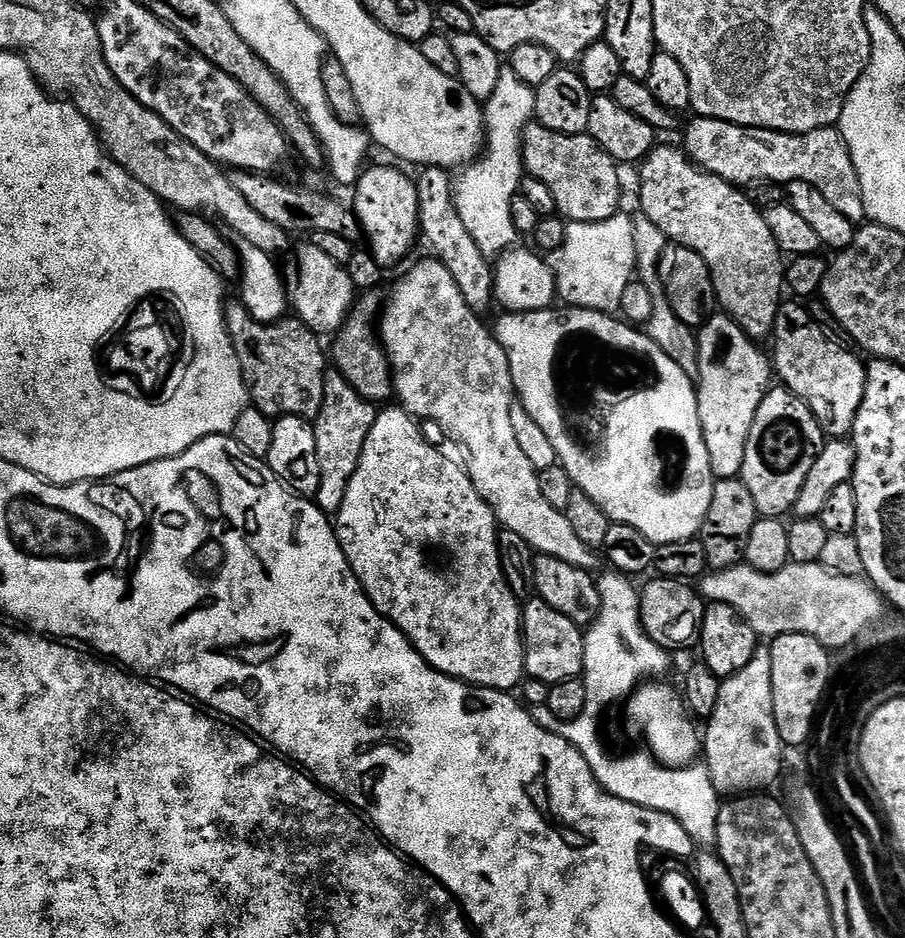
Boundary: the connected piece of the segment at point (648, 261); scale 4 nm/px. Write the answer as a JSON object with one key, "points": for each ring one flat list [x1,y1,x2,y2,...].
{"points":[[643,214,637,217,636,222,624,215,611,216,610,219,604,220,600,224,568,224,567,242,558,251,551,253,550,256,550,267,553,274,556,275,556,290,559,299,564,300,565,305,574,308,589,308,595,312,609,314,619,313,622,293,625,291,627,284,634,280,632,271,635,270,637,264,637,277,648,288,653,298,653,312,646,323,647,336,682,368,684,375,696,378,698,377,698,350,695,331,682,323,681,319,674,314,674,310,670,308,669,300,665,298,660,282,659,264,662,254,668,247,667,236,662,234,662,230,658,229,658,226]]}

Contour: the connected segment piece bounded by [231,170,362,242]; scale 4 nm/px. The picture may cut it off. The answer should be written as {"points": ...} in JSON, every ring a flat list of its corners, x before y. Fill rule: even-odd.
{"points":[[239,170,231,173,232,185,246,202,250,202,251,208,256,213,262,214,262,218,267,218,269,222,274,222,276,226,282,226,284,232,295,234,295,232,325,232,326,234,338,234,342,238,353,242,359,241,362,231,359,221,353,209,343,204,340,200,335,200,332,196,327,196,324,192,311,192,308,188,295,188,292,184,283,184,272,174,263,172,241,172]]}

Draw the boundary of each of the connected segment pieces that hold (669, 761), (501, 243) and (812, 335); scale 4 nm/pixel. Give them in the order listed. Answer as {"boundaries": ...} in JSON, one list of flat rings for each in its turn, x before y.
{"boundaries":[[[644,682,630,696,627,697,628,704,628,728,636,736,641,736,648,743,647,751,657,763,667,768,687,768,697,759,700,752,700,736,696,733,697,725,693,717,686,711,686,705,681,693,676,692,666,682]],[[504,66,500,70,498,86,494,86,494,94,490,94,490,98,483,101,482,107,486,137,482,149,483,155,473,160,455,177,454,191,456,209,458,214,462,214,462,222,465,224,466,230,470,230,470,238,474,238,474,242,480,244,480,249,484,252,485,257,492,258,497,254,507,252,518,240,518,233,512,217,512,199,519,193,520,182,525,175,522,137,525,128,536,114,536,89,526,86,526,82,522,82,507,66]],[[781,303,776,314,776,324,772,327,770,337,771,343,776,343,775,375,783,387,806,402,806,406,820,423,825,437,847,437,862,406,866,386,865,361,860,361,855,356,855,351,847,352,842,345,835,344,828,337,829,333,812,319,807,307,800,304]]]}

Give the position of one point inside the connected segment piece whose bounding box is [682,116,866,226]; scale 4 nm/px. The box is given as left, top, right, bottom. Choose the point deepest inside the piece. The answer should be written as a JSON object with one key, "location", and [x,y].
{"location":[741,156]}

